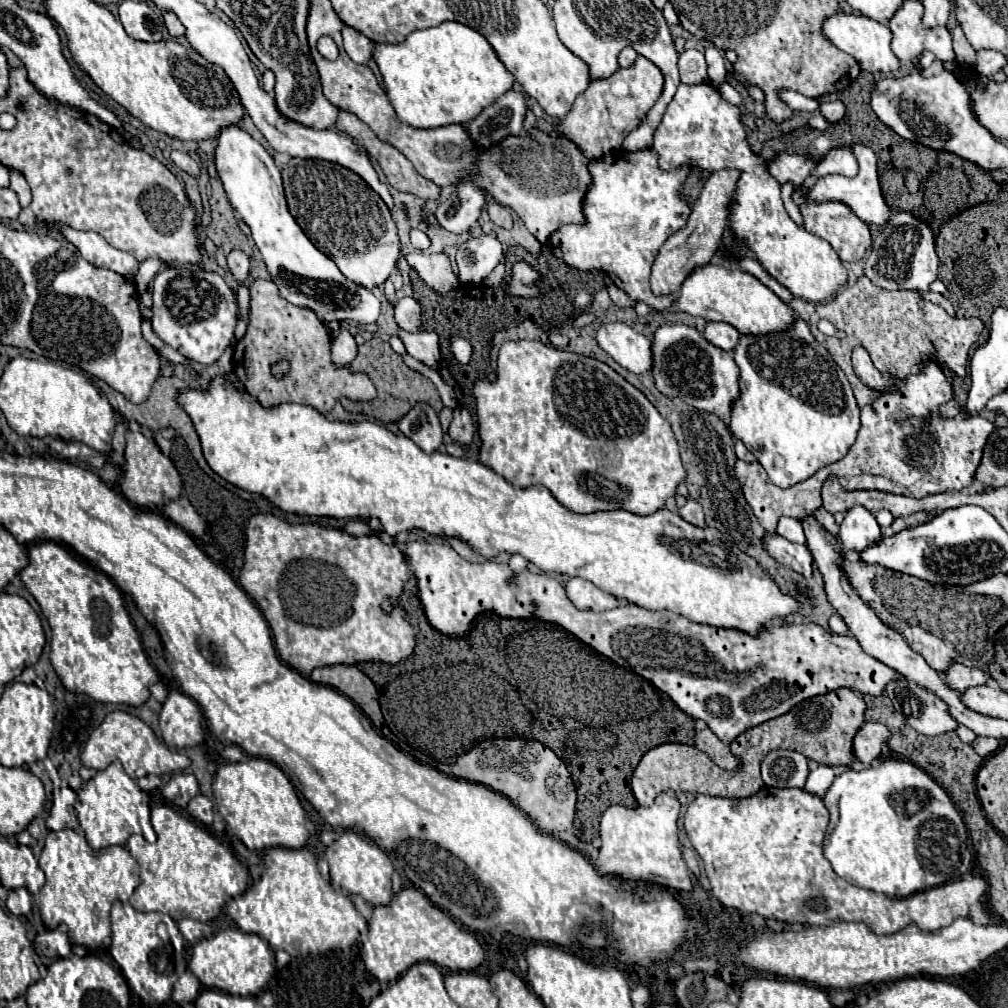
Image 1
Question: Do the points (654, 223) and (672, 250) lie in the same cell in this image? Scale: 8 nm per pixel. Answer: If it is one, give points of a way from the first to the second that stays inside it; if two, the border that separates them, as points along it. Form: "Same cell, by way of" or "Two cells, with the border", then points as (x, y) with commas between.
Two cells, with the border (677, 295), (656, 296), (651, 291), (651, 269), (660, 248), (666, 243), (666, 240), (688, 223), (691, 208)

